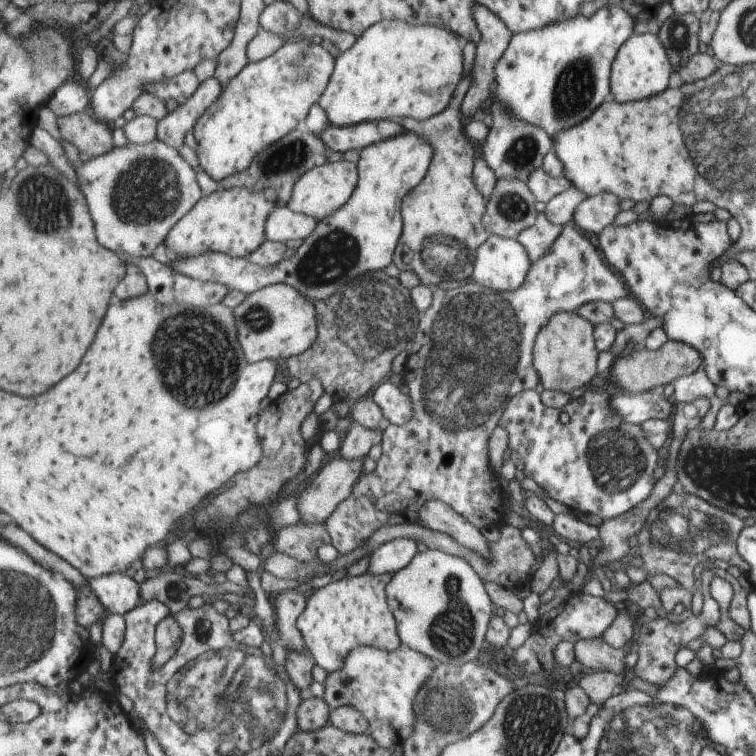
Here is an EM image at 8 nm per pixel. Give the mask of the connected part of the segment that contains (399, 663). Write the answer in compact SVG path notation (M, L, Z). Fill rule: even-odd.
M360 646L352 650L341 670L336 673L328 673L325 682L325 702L330 710L339 707L350 706L356 708L367 720L368 724L374 722L374 726L384 720L388 722L398 738L406 741L414 732L414 700L418 690L422 689L422 684L428 680L428 676L434 672L434 661L427 655L418 653L416 650L400 646L399 649L385 652L373 647Z

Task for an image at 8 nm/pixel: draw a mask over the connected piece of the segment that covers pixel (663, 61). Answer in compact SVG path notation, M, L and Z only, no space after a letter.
M653 33L634 34L619 50L612 66L611 88L618 103L636 102L664 93L668 89L671 68L666 44Z

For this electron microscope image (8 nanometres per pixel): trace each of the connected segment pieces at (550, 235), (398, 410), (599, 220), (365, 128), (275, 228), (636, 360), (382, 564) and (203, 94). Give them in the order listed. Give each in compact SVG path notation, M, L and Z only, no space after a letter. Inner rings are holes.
M542 213L538 214L535 225L524 230L515 240L527 251L530 262L537 262L544 257L560 238L562 225L556 225Z
M382 382L373 391L373 402L384 414L385 423L406 425L412 417L412 406L408 395L402 394L398 386L390 382Z
M611 193L587 197L578 204L572 223L584 230L584 233L596 237L613 224L614 218L621 212L619 203L618 198Z
M393 119L369 121L348 127L332 127L328 124L321 138L324 140L324 145L332 152L343 154L354 149L366 149L375 143L388 141L402 134L404 127Z
M287 206L277 207L267 221L267 241L286 243L293 239L306 239L317 226L310 216L293 212Z
M668 340L656 351L644 348L639 352L633 350L628 356L616 358L612 364L611 374L614 376L616 384L620 384L622 387L622 392L634 395L661 390L679 377L697 372L702 365L703 358L694 347L687 343Z
M407 537L386 542L369 556L367 572L375 576L385 573L393 576L409 566L414 554L416 554L416 544Z
M212 77L205 80L200 91L184 105L178 106L159 122L159 140L180 150L185 146L188 132L195 131L206 112L223 96L224 86Z

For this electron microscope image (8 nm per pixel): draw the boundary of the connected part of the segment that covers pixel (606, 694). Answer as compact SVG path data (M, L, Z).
M592 670L586 671L578 686L591 696L592 703L602 706L612 696L626 692L626 688L620 685L623 681L624 675Z

